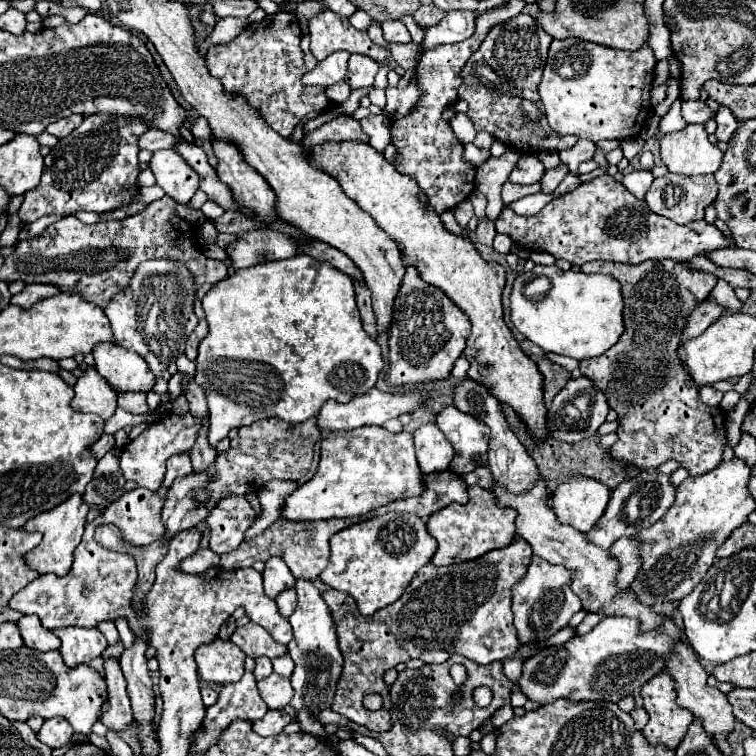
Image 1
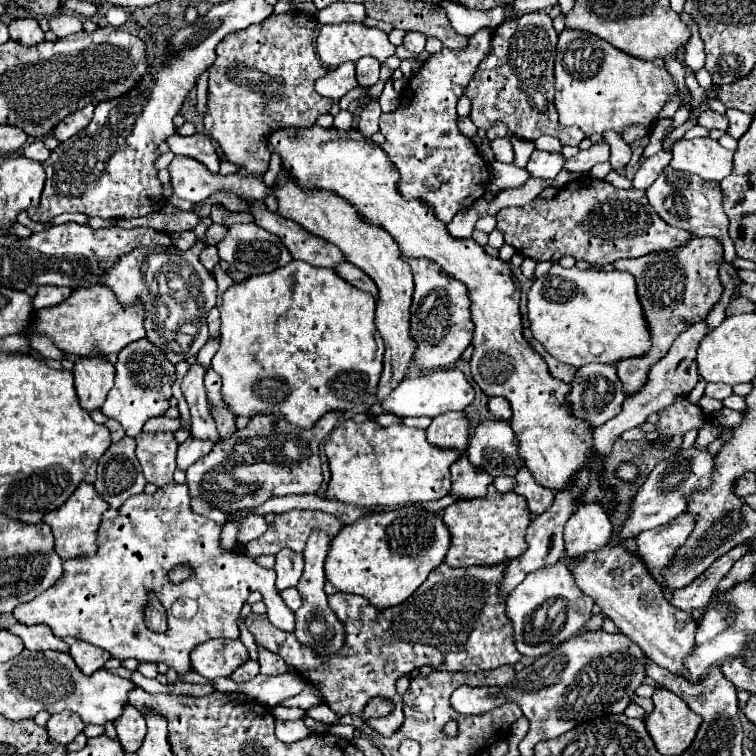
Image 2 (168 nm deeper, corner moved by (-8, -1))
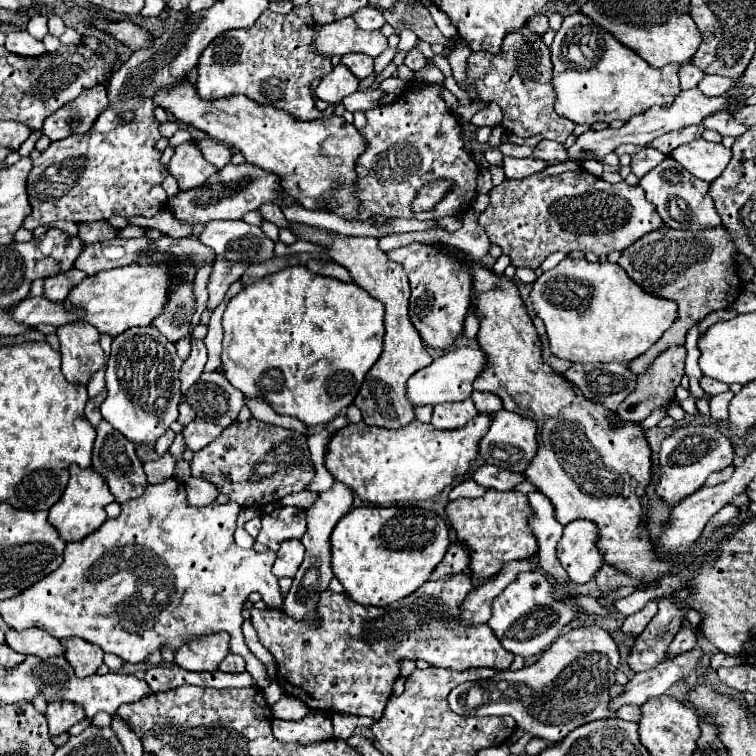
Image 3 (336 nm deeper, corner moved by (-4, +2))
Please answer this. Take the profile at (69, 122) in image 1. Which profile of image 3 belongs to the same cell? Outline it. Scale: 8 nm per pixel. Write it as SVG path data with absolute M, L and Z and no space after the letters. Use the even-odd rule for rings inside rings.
M95 85L83 91L77 99L63 105L55 115L49 115L43 125L43 133L51 141L61 141L71 135L85 133L93 127L95 119L109 107L105 85Z

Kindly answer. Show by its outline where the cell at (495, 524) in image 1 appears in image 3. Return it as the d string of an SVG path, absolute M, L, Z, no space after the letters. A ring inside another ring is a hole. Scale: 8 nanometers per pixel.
M487 489L487 493L479 499L455 499L447 505L447 517L451 527L457 531L457 539L467 543L471 551L471 571L473 577L483 581L495 577L503 565L509 561L531 559L537 555L537 539L529 527L531 507L523 493L517 491L495 491Z

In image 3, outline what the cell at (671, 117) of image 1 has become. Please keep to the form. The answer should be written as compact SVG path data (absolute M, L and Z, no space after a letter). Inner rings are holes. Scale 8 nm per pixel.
M691 125L691 127L685 127L685 129L679 129L679 131L673 131L673 133L666 133L653 140L653 147L659 149L661 153L665 155L671 155L673 149L685 145L685 143L691 143L695 139L701 139L705 127L703 125Z

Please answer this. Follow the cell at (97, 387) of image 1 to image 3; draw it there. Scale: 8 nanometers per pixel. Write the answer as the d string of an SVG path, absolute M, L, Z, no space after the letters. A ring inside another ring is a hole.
M69 323L57 329L61 369L71 383L87 385L89 377L105 365L105 353L99 347L99 331L89 323Z

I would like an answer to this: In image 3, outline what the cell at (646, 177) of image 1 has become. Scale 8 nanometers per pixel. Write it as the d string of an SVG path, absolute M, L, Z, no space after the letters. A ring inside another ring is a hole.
M643 147L639 153L631 155L631 173L635 173L637 177L647 175L653 167L657 167L661 161L665 159L665 155L653 147Z

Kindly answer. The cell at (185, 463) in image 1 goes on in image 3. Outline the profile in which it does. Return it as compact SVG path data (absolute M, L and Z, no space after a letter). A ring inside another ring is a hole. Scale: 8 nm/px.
M197 417L197 419L193 419L193 421L185 427L183 435L185 435L187 447L193 449L193 451L199 451L199 449L203 449L205 445L209 445L213 439L217 439L217 437L221 435L221 431L223 431L223 427L213 425L213 423L207 423L207 421L203 421L203 419Z

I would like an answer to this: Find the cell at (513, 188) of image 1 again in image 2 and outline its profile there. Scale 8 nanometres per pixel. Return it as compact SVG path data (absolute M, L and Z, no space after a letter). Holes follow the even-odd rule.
M491 162L491 182L499 186L501 190L507 188L519 188L527 182L529 174L525 168L517 168L515 164L501 164L501 162Z

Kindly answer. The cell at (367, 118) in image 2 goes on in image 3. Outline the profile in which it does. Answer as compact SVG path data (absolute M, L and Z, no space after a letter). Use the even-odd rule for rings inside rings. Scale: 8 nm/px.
M373 87L359 89L359 91L351 93L351 95L347 95L347 99L343 99L343 105L351 113L355 113L359 109L369 111L371 107L377 107L379 105L379 99L381 97L383 97L383 91L381 89L373 89Z

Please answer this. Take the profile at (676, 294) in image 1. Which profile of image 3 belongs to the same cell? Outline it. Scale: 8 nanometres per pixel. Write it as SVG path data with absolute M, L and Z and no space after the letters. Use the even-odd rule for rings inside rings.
M723 225L701 231L677 231L671 227L661 227L627 247L623 251L623 259L619 257L617 263L645 291L673 299L679 305L679 319L671 325L671 329L665 331L663 339L659 339L659 343L655 343L647 355L641 355L635 363L629 363L631 371L637 371L637 375L645 373L659 353L675 345L685 345L685 335L693 325L703 321L713 311L731 307L741 291L737 277L737 249Z

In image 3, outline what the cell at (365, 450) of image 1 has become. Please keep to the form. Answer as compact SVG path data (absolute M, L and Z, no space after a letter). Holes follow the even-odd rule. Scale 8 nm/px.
M479 413L473 421L459 429L435 429L431 423L411 421L397 431L369 427L363 421L339 429L327 447L325 467L343 481L363 501L387 505L409 499L431 499L455 479L469 473L479 453L479 441L489 431L493 415Z

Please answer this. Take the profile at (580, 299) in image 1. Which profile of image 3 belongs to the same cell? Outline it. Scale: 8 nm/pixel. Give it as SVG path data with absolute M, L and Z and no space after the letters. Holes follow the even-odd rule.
M563 259L551 271L545 271L531 291L531 301L537 315L543 319L549 335L551 353L559 359L579 363L631 363L643 355L677 319L677 303L665 297L643 291L617 263Z

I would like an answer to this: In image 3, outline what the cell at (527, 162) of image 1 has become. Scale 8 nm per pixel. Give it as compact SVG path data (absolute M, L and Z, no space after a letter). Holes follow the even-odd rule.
M539 141L539 145L535 147L533 155L543 159L543 161L561 163L561 161L567 159L567 149L561 143L555 143L555 141Z

